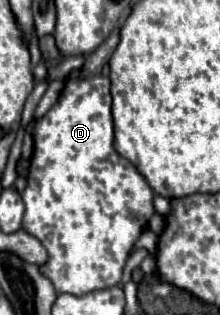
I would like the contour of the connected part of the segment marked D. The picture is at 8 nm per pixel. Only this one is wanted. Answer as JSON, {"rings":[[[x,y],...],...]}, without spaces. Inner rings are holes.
{"rings":[[[73,69],[65,79],[65,87],[57,103],[35,125],[35,149],[29,163],[27,187],[21,195],[25,203],[23,231],[37,237],[47,249],[49,259],[39,267],[39,271],[53,283],[57,293],[71,293],[81,297],[91,291],[119,285],[129,253],[143,233],[143,227],[147,227],[151,215],[155,213],[155,193],[143,175],[113,147],[109,89],[109,77],[83,77],[81,69]]]}

